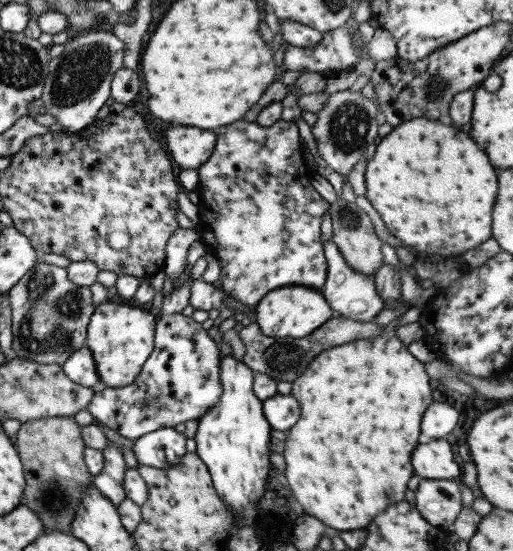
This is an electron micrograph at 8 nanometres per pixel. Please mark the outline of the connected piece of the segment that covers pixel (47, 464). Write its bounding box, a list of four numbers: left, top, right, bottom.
[16,416,92,529]

